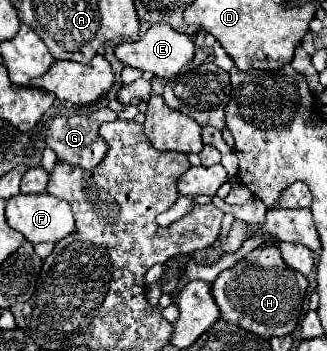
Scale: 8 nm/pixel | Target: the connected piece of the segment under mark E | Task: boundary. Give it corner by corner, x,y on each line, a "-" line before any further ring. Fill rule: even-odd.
153,25
145,37
141,41
127,41
127,43
119,43
115,47
115,55
121,63
141,69
141,71
151,71
157,77
165,77
171,79
173,75
177,75
181,71
181,67
185,63
189,63
195,55
195,45
193,41
185,35
185,33
177,33
171,25

